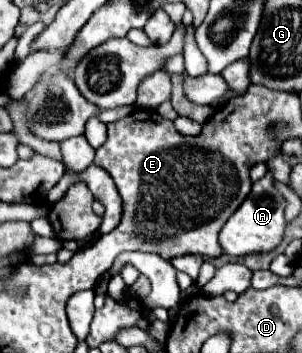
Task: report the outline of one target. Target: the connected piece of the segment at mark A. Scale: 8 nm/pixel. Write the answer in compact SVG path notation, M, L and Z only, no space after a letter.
M271 171L259 181L253 183L253 189L249 197L243 201L243 205L229 217L225 227L219 233L219 243L223 251L231 257L245 257L245 255L255 255L255 253L271 253L277 249L277 245L283 241L285 233L285 197L275 189L275 179Z

